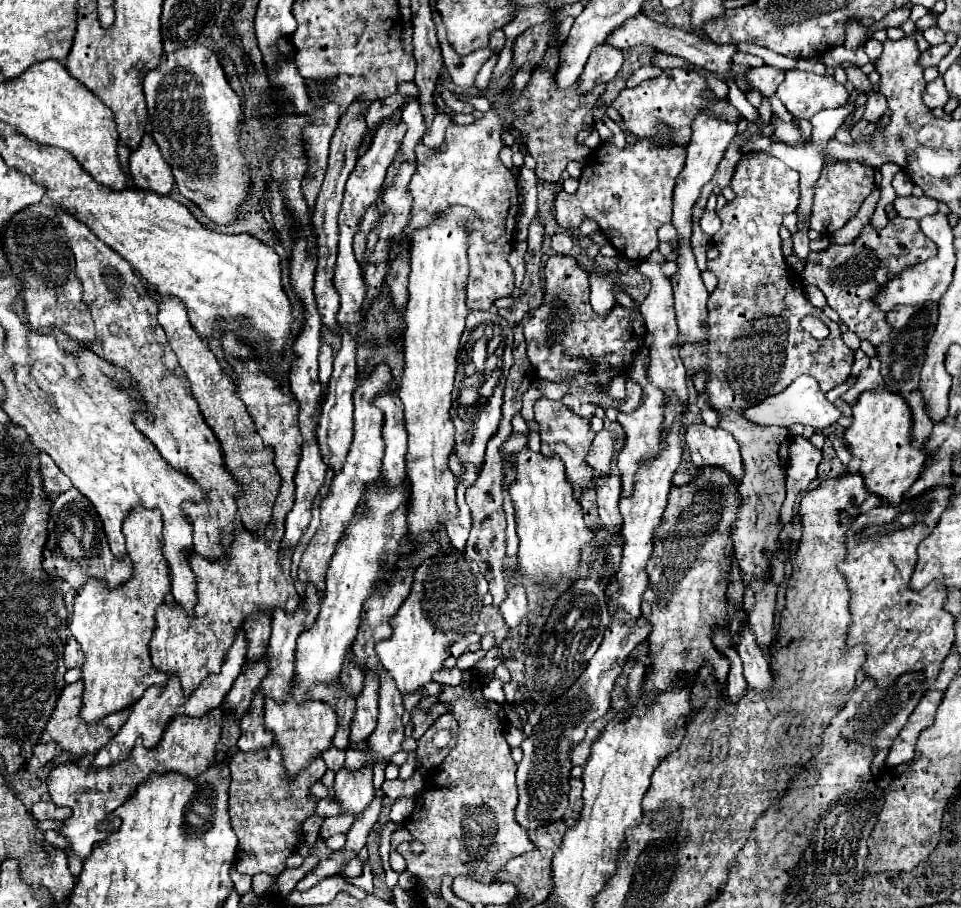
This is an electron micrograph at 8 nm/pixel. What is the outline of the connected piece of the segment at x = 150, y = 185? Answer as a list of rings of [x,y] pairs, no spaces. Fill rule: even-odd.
[[[148,134],[130,154],[130,178],[136,188],[152,190],[160,196],[168,196],[174,186],[172,170],[164,162],[160,148]]]

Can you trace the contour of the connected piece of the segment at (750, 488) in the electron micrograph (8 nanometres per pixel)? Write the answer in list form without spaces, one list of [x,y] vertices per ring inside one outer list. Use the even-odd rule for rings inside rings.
[[[752,152],[738,162],[730,188],[736,198],[718,212],[722,228],[712,238],[720,256],[708,262],[708,270],[718,278],[718,286],[708,298],[708,348],[696,350],[696,346],[682,346],[680,358],[684,358],[684,366],[696,370],[696,374],[708,374],[706,394],[710,404],[722,414],[720,428],[736,438],[742,452],[744,478],[738,486],[740,506],[736,522],[732,524],[732,542],[746,584],[743,607],[748,611],[748,624],[760,648],[768,650],[774,638],[772,628],[778,590],[772,582],[772,558],[778,552],[778,534],[782,530],[780,508],[786,494],[784,466],[788,462],[788,444],[792,438],[788,428],[756,426],[744,420],[740,408],[744,410],[756,400],[782,392],[800,374],[812,376],[820,384],[820,390],[828,392],[848,380],[854,354],[842,342],[838,322],[832,322],[822,310],[808,302],[802,276],[788,268],[780,250],[778,232],[782,218],[798,208],[798,172],[770,154]],[[808,314],[822,318],[830,326],[832,332],[826,340],[816,340],[802,330],[800,320]],[[788,358],[792,358],[792,366],[786,366]]]

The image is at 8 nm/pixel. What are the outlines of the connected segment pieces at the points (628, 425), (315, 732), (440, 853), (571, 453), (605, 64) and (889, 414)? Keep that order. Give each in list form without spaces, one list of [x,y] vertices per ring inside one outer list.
[[[642,348],[636,354],[636,360],[634,360],[634,364],[630,368],[630,378],[642,386],[642,390],[646,392],[646,398],[640,404],[638,410],[634,410],[630,414],[624,414],[624,412],[618,414],[618,422],[620,422],[620,426],[622,426],[624,434],[626,434],[624,446],[618,452],[618,468],[620,468],[620,476],[622,476],[622,498],[628,498],[628,494],[632,494],[632,482],[634,482],[636,470],[640,468],[640,462],[648,462],[648,458],[652,458],[652,454],[656,454],[658,442],[660,442],[660,426],[664,426],[664,416],[662,416],[664,394],[662,394],[662,390],[654,388],[650,384],[650,380],[648,380],[648,374],[644,370],[644,356],[646,354],[648,354],[648,350]]]
[[[290,690],[288,698],[284,698],[284,702],[272,702],[272,698],[266,698],[264,726],[274,734],[274,740],[282,748],[284,766],[286,766],[288,774],[296,774],[298,770],[306,768],[310,760],[318,758],[332,744],[338,722],[336,722],[336,712],[332,710],[332,706],[328,706],[320,700],[308,698],[308,702],[304,702],[304,706],[296,706],[296,702],[292,702],[292,690]]]
[[[464,670],[462,684],[454,688],[444,686],[438,696],[438,700],[450,702],[450,714],[458,720],[458,736],[444,762],[428,774],[428,786],[404,822],[404,828],[426,846],[426,852],[420,856],[410,852],[408,842],[398,846],[398,854],[404,856],[406,870],[414,878],[450,874],[472,876],[490,884],[510,858],[534,848],[528,832],[514,820],[518,792],[514,778],[516,762],[504,738],[508,720],[500,704],[484,700],[480,682],[482,676],[476,670]]]
[[[540,398],[534,404],[534,412],[536,412],[536,422],[540,428],[540,438],[542,438],[542,454],[544,456],[560,456],[560,460],[566,466],[566,476],[570,480],[572,486],[584,488],[588,482],[594,482],[598,476],[596,472],[586,464],[586,454],[590,450],[594,432],[590,430],[590,420],[588,418],[580,418],[576,416],[572,410],[568,410],[562,402],[558,400],[548,400],[548,398]]]
[[[596,46],[596,50],[592,50],[584,72],[578,78],[578,94],[588,94],[588,90],[592,90],[596,84],[602,82],[610,82],[616,72],[622,66],[622,52],[612,48],[612,46]]]
[[[888,390],[864,392],[852,406],[852,426],[846,428],[844,440],[852,456],[860,460],[860,474],[868,494],[882,498],[886,504],[900,504],[908,488],[918,480],[926,462],[926,452],[912,446],[912,414],[906,400]]]

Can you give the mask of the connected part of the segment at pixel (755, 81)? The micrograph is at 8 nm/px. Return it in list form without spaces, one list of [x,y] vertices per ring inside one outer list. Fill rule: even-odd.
[[[760,66],[760,68],[750,68],[744,74],[750,90],[758,90],[762,96],[772,96],[778,88],[778,84],[784,80],[784,72],[774,68],[774,66]]]

